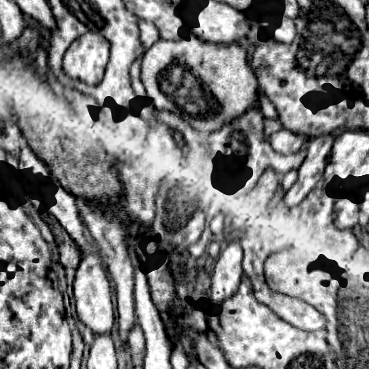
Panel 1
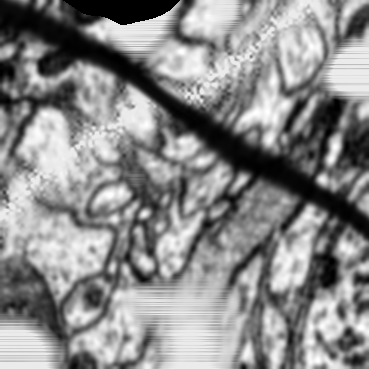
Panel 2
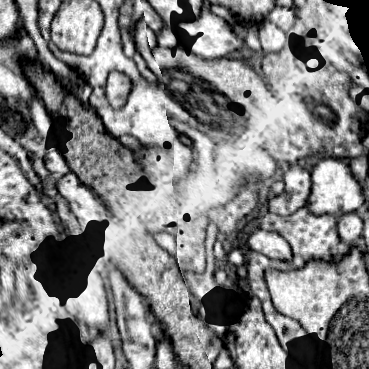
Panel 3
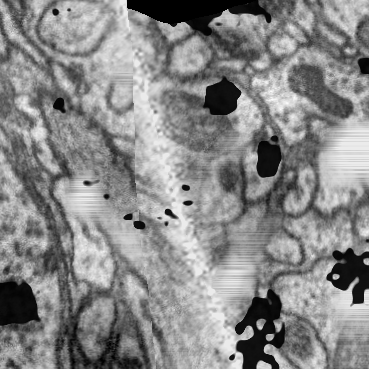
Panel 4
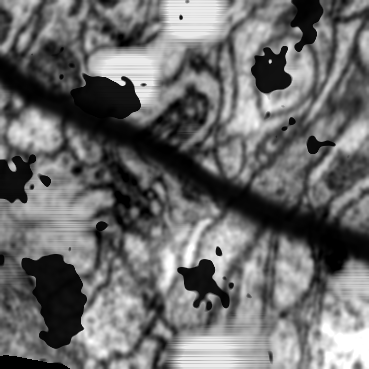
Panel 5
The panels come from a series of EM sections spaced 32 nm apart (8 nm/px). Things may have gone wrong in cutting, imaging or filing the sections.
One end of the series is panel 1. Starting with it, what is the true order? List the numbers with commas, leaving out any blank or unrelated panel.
1, 5, 3, 2, 4

